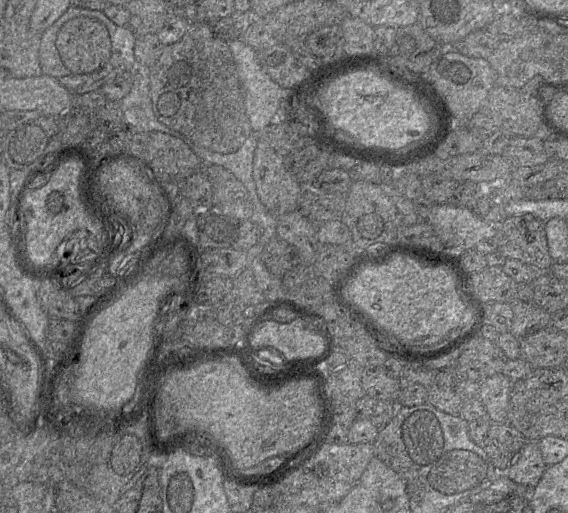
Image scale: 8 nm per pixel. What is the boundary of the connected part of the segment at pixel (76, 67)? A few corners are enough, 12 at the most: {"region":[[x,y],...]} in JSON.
{"region":[[79,16],[56,48],[71,74],[99,70],[111,56],[106,26]]}

